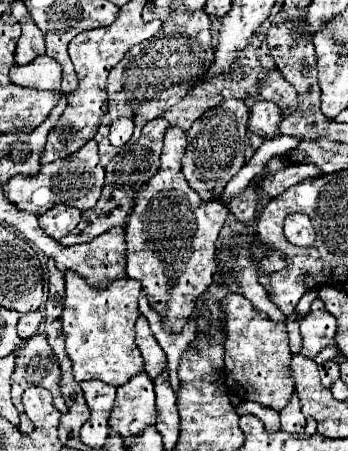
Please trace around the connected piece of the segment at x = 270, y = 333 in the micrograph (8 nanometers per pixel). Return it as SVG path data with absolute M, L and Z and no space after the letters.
M230 291L222 301L226 309L226 385L228 393L234 393L242 401L254 401L274 411L282 411L294 393L294 381L290 373L292 351L288 347L288 331L284 323L274 323L262 311L242 297Z

